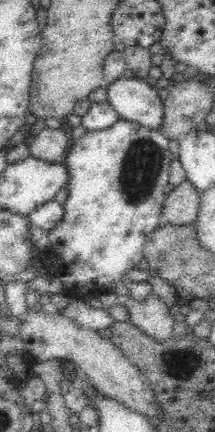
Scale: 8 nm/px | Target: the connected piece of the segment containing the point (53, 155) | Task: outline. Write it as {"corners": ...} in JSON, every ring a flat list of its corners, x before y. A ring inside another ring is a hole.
{"corners":[[45,127,27,145,31,157,45,163,63,163,70,140,63,130]]}

